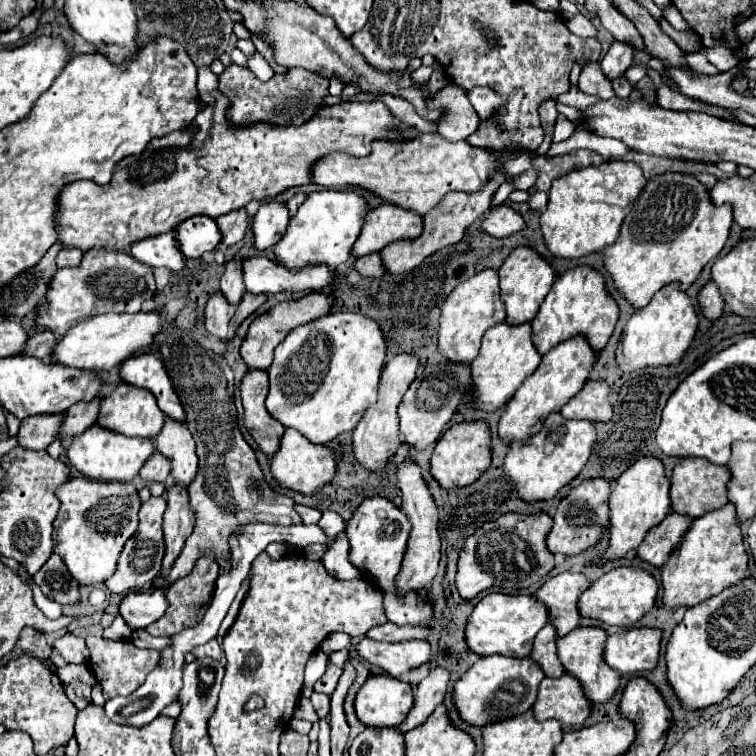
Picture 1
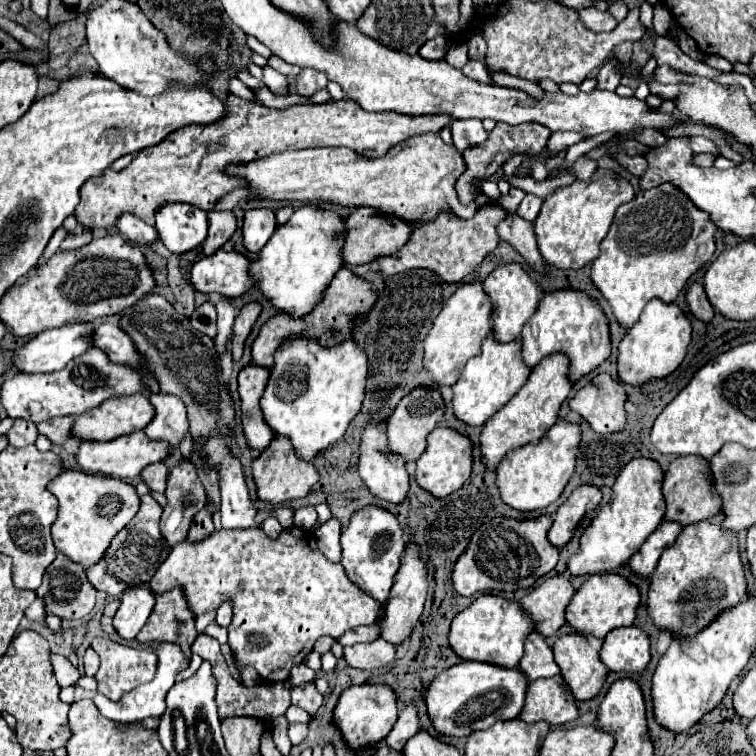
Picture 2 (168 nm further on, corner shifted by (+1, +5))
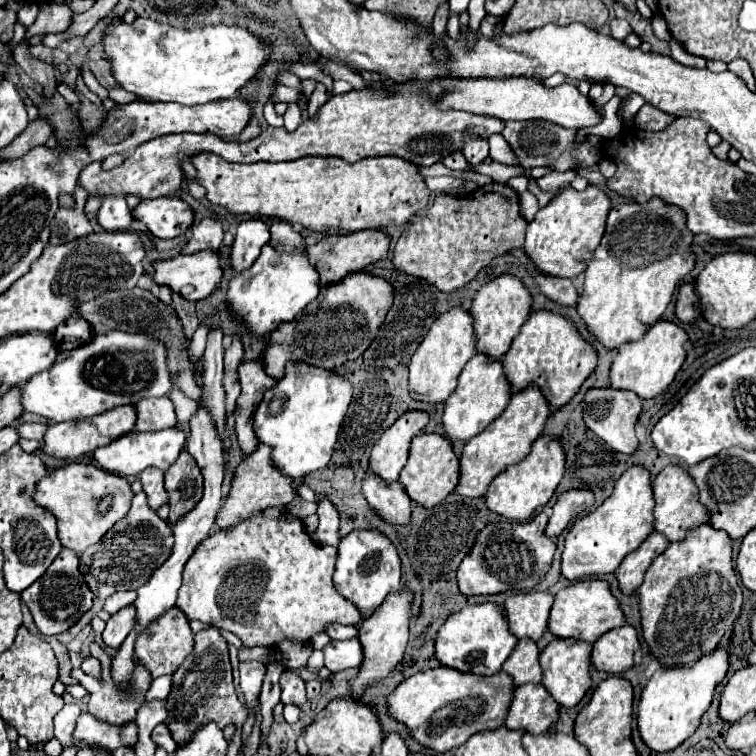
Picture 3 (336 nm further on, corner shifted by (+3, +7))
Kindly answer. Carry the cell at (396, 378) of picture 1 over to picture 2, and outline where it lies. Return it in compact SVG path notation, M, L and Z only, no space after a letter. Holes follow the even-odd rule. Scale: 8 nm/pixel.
M367 424L363 430L361 440L361 458L359 458L359 476L369 488L369 492L381 500L387 500L391 504L401 504L407 498L411 474L407 472L407 464L401 456L391 454L387 448L387 436L381 432L375 424Z

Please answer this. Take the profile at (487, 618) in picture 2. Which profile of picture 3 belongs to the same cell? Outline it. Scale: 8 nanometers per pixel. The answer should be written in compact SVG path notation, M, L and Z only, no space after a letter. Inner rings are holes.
M485 602L485 604L467 606L445 620L435 640L435 656L445 666L489 676L501 670L509 654L515 650L515 644L517 644L517 636L511 634L509 630L503 606Z

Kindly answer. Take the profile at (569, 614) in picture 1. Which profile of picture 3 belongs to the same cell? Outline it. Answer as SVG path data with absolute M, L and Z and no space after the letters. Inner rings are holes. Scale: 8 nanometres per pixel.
M549 592L509 596L505 600L509 628L515 632L517 638L529 636L533 640L539 640L547 630L551 604L553 604L553 594Z

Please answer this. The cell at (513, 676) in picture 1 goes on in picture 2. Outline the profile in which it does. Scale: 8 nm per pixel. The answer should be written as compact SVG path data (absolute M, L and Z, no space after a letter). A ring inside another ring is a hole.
M459 662L443 672L439 672L431 684L425 688L427 716L433 728L443 736L469 736L475 730L485 730L495 722L513 720L519 716L529 680L517 670L499 668L493 664Z

